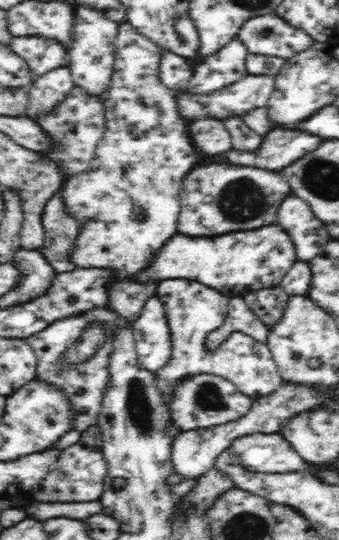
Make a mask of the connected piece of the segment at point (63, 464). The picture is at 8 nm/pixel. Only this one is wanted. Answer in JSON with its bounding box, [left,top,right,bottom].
[34,426,108,502]

